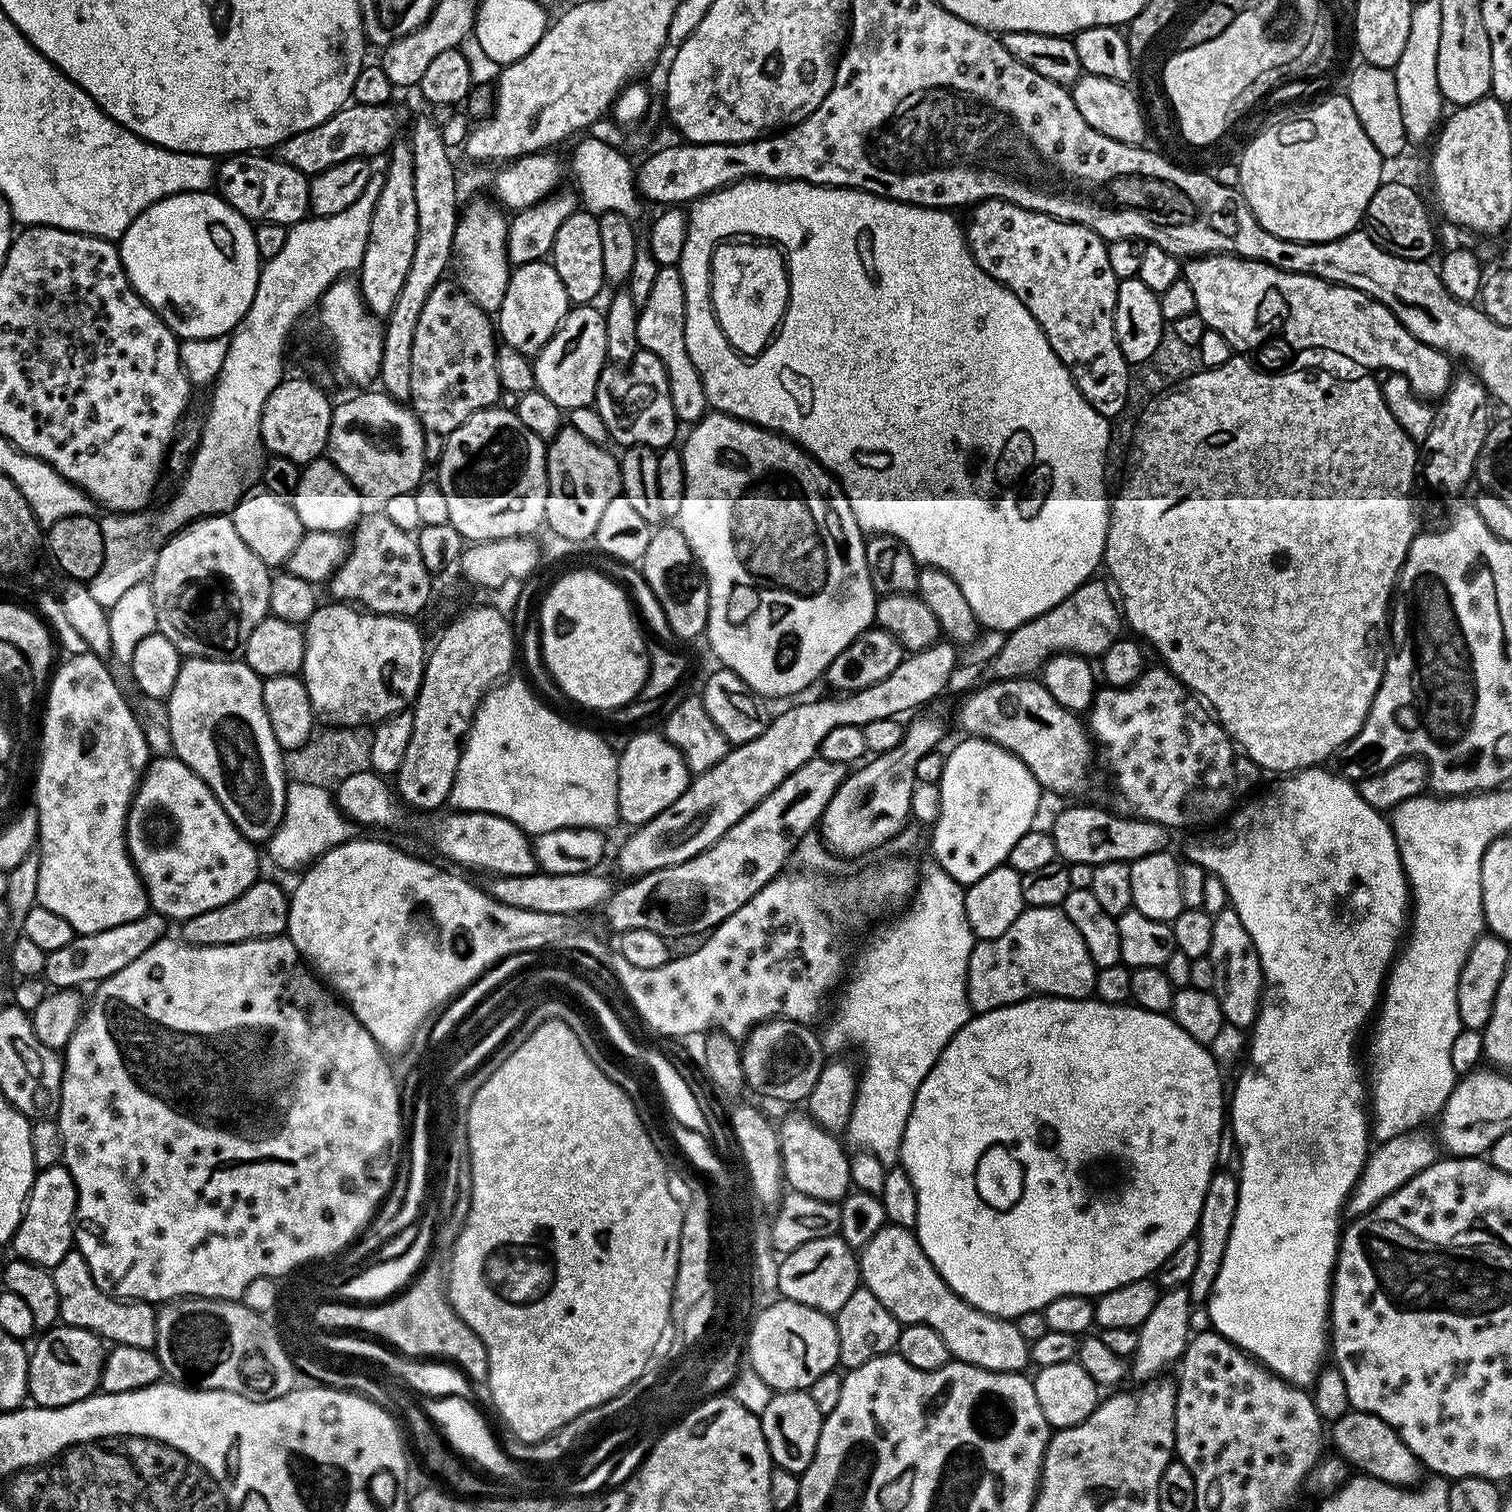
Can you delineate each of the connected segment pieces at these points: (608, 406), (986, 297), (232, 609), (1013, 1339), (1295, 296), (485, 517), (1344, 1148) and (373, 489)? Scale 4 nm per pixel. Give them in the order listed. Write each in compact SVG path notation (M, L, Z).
M640 350L627 366L608 366L598 378L596 412L606 422L606 430L620 446L641 444L663 450L673 443L678 429L674 406L670 402L670 382L666 366L658 354Z
M749 178L749 179L746 179L746 180L739 180L739 181L738 181L738 182L737 182L737 183L736 183L736 184L730 184L730 185L728 185L728 187L727 187L727 188L720 188L720 189L718 189L718 191L717 191L717 192L711 192L711 193L710 193L710 195L708 195L708 196L702 196L702 197L700 197L700 199L699 199L699 200L697 200L697 201L695 201L695 203L693 203L693 204L692 204L692 205L691 205L691 207L689 207L689 208L688 208L688 209L687 209L687 214L688 214L688 233L687 233L687 234L686 234L686 246L685 246L685 247L684 247L684 249L683 249L683 250L682 250L682 258L681 258L681 259L680 259L680 262L679 262L679 265L678 265L678 267L679 267L679 270L680 270L680 273L681 273L681 274L682 274L682 282L683 282L683 283L684 283L684 293L685 293L685 294L686 294L686 350L690 350L690 362L694 362L694 366L695 366L695 367L696 367L696 368L697 368L697 369L698 369L698 371L699 371L699 372L700 372L700 377L701 377L701 378L702 378L702 386L703 386L703 387L704 387L704 389L705 389L705 390L706 390L706 398L707 398L707 399L708 399L708 406L709 406L709 409L712 409L712 410L715 410L715 411L718 411L718 412L724 412L724 413L725 413L725 414L727 414L727 416L733 416L733 417L734 417L734 418L738 418L738 419L739 419L739 420L745 420L745 421L746 421L746 422L747 422L747 424L756 424L756 425L758 425L758 427L759 427L759 428L768 428L768 429L769 429L769 430L770 430L770 431L772 431L772 432L778 432L778 433L780 433L780 435L782 435L782 436L787 436L787 437L788 437L788 439L790 439L790 440L792 440L792 441L793 441L793 442L794 442L794 443L795 443L795 444L799 444L799 445L800 445L800 447L801 447L801 448L803 448L803 449L804 449L804 451L806 451L806 452L808 452L808 453L810 453L810 455L812 455L812 457L813 457L813 458L814 458L814 459L815 459L815 460L816 460L816 461L818 461L818 463L820 463L820 464L821 464L821 465L822 465L822 467L824 467L824 468L825 468L825 469L826 469L826 470L827 470L827 471L828 471L828 472L830 472L830 473L832 473L832 475L833 475L833 476L835 476L835 477L836 477L836 479L837 479L837 480L839 480L839 481L840 481L840 486L841 486L841 488L843 488L843 489L844 489L844 493L845 493L845 494L846 494L846 498L847 498L847 499L848 499L848 501L849 501L849 502L850 502L850 510L854 510L854 518L855 518L855 519L856 519L856 521L857 521L857 522L858 522L858 526L859 526L859 527L860 527L860 530L861 530L861 532L863 532L863 533L865 533L865 534L875 534L875 535L877 535L877 536L893 536L893 537L894 537L894 538L898 538L898 542L902 542L902 543L903 543L903 544L905 544L905 546L906 546L906 547L907 547L907 548L908 548L908 549L909 549L909 550L910 550L910 554L911 554L911 555L912 555L912 557L913 557L913 558L915 558L915 560L916 560L916 563L917 563L917 565L920 565L920 566L927 566L927 567L929 567L929 568L937 568L937 569L938 569L938 570L942 570L942 571L943 571L943 572L945 572L945 573L946 573L946 574L950 574L950 578L954 578L954 582L958 582L958 586L959 586L959 587L960 587L960 588L961 588L961 590L962 590L962 594L966 594L966 602L970 602L970 610L974 610L974 614L975 614L975 615L976 615L976 618L977 618L977 620L979 620L979 621L980 621L980 623L981 623L981 625L983 625L983 627L984 627L984 628L985 628L985 629L988 629L988 628L993 628L993 630L994 630L994 631L996 631L996 632L1000 632L1000 633L999 633L999 634L1007 634L1007 633L1010 633L1010 632L1013 632L1013 631L1014 631L1014 629L1015 629L1015 628L1017 628L1017 627L1018 627L1018 626L1022 626L1022 625L1023 625L1023 624L1025 624L1025 623L1026 623L1026 622L1030 622L1030 621L1031 621L1031 620L1033 620L1033 619L1034 619L1034 618L1038 618L1038 617L1039 617L1039 616L1044 616L1044 615L1046 615L1046 613L1048 613L1048 611L1049 611L1049 610L1050 610L1050 609L1052 609L1052 608L1053 608L1053 607L1054 607L1054 606L1058 606L1058 602L1062 602L1062 601L1063 601L1063 600L1064 600L1064 599L1065 599L1065 598L1067 598L1067 597L1068 597L1068 596L1069 596L1069 595L1070 595L1070 594L1074 594L1074 590L1078 590L1078 589L1079 589L1079 588L1080 588L1080 587L1082 587L1082 586L1083 586L1083 585L1084 585L1084 584L1087 584L1087 583L1088 583L1088 581L1089 581L1089 580L1091 580L1091 579L1093 579L1093 577L1095 577L1095 576L1096 576L1096 575L1097 575L1097 573L1096 573L1096 567L1097 567L1097 568L1098 568L1098 569L1099 569L1099 568L1100 568L1100 567L1101 567L1101 564L1102 564L1102 561L1103 561L1103 559L1104 559L1104 547L1105 547L1105 546L1106 546L1106 534L1107 534L1107 533L1108 533L1108 517L1109 517L1109 515L1110 515L1110 492L1109 492L1109 496L1108 496L1108 492L1107 492L1107 490L1106 490L1106 489L1104 489L1104 459L1106 459L1106 458L1107 458L1107 456L1108 456L1108 443L1110 443L1110 442L1111 442L1111 440L1112 440L1112 432L1111 432L1111 430L1110 430L1110 429L1108 429L1108 424L1110 424L1110 420L1109 420L1109 417L1106 417L1106 416L1103 416L1103 415L1102 415L1102 414L1098 414L1098 410L1094 410L1094 406L1090 406L1090 405L1089 405L1089 404L1088 404L1088 403L1087 403L1087 402L1086 402L1086 398L1085 398L1085 397L1084 397L1084 395L1083 395L1083 394L1082 394L1082 393L1080 393L1080 391L1079 391L1079 390L1078 390L1078 386L1077 386L1077 385L1076 385L1076 384L1075 384L1075 382L1074 382L1074 381L1072 381L1072 375L1071 375L1071 374L1069 374L1069 373L1068 373L1068 371L1067 371L1067 370L1066 370L1066 366L1065 366L1065 365L1064 365L1064 364L1063 364L1063 362L1061 362L1061 361L1060 361L1060 359L1058 359L1058 357L1056 357L1056 355L1055 355L1055 354L1054 354L1054 350L1053 350L1053 349L1052 349L1052 347L1051 347L1051 346L1050 346L1050 342L1049 342L1049 341L1048 341L1048 339L1047 339L1047 338L1046 338L1046 334L1042 334L1042 330L1041 330L1041 329L1040 329L1040 327L1039 327L1039 326L1038 326L1038 322L1037 322L1037 321L1036 321L1036 320L1035 320L1035 319L1034 319L1034 317L1032 317L1032 315L1031 315L1031 314L1030 314L1030 310L1026 310L1026 306L1022 306L1022 302L1021 302L1021 301L1020 301L1020 299L1019 299L1019 298L1018 298L1018 297L1017 297L1017 296L1015 296L1015 295L1014 295L1014 294L1013 294L1013 293L1012 293L1012 291L1010 291L1010 289L1009 289L1009 288L1007 288L1007 286L1006 286L1006 285L1005 285L1005 284L999 284L999 282L998 282L998 281L997 281L997 280L991 280L991 279L990 279L990 277L988 277L988 276L987 276L987 274L985 274L985 272L984 272L984 271L983 271L983 270L981 270L981 268L980 268L980 267L978 267L978 266L977 266L977 264L976 264L976 260L975 260L975 259L974 259L974 257L973 257L973 256L972 256L972 252L971 252L971 250L969 250L969 249L968 249L968 242L967 242L967 239L966 239L966 236L965 236L965 233L964 233L964 232L963 232L963 231L962 231L962 228L961 228L961 225L960 225L960 228L959 228L959 226L958 226L958 225L956 225L956 220L955 220L955 218L954 218L954 217L952 217L952 216L955 216L955 215L953 215L953 213L952 213L952 212L951 212L951 211L948 211L948 210L945 210L945 209L943 209L943 208L920 208L920 207L918 207L918 206L917 206L917 204L904 204L904 203L903 203L903 202L901 202L901 201L900 201L900 200L887 200L887 198L885 198L885 196L875 196L875 195L874 195L874 194L870 194L870 193L869 193L869 192L859 192L859 190L857 190L857 188L829 188L829 187L827 187L827 186L825 186L825 185L823 185L823 184L807 184L807 183L806 183L806 182L805 182L805 181L804 181L804 180L761 180L761 179L759 179L759 178Z
M231 515L202 516L175 532L160 545L150 583L153 606L157 612L157 629L180 651L181 657L201 660L243 660L246 642L264 617L269 615L270 582L268 565L242 542L234 530Z
M885 1224L867 1246L859 1249L858 1259L863 1287L870 1289L901 1325L925 1324L938 1330L949 1353L959 1363L995 1372L1019 1372L1029 1367L1030 1344L1018 1334L1015 1323L967 1304L938 1274L930 1258L926 1258L913 1229Z
M1213 254L1189 259L1183 265L1182 278L1190 286L1190 290L1194 290L1195 312L1203 318L1205 325L1209 329L1222 334L1222 337L1232 348L1233 353L1238 354L1243 349L1253 349L1261 352L1261 350L1265 349L1265 344L1272 344L1272 340L1280 340L1280 352L1288 352L1288 344L1296 344L1296 348L1300 348L1300 344L1313 344L1317 350L1324 351L1325 348L1328 352L1337 352L1340 356L1346 356L1348 359L1353 360L1354 363L1361 364L1364 367L1361 369L1385 368L1385 373L1396 373L1405 376L1412 384L1413 391L1421 398L1431 398L1430 396L1436 396L1435 398L1443 397L1444 393L1452 385L1454 379L1454 371L1452 372L1453 361L1445 353L1439 352L1436 348L1431 348L1429 344L1422 342L1418 338L1414 338L1414 334L1410 334L1410 330L1406 330L1406 326L1402 326L1402 322L1398 322L1396 315L1386 305L1375 300L1373 296L1368 296L1362 290L1354 290L1350 286L1342 286L1341 284L1332 284L1330 281L1323 280L1317 276L1283 272L1261 260L1247 260L1241 256L1227 254Z
M511 407L483 408L443 437L438 483L450 510L448 523L465 541L532 536L545 523L548 454L545 441L530 434Z
M1317 766L1315 768L1301 768L1295 774L1285 775L1268 793L1265 794L1264 800L1249 799L1239 810L1233 811L1227 817L1225 828L1217 827L1213 836L1196 836L1188 845L1185 846L1184 852L1187 863L1200 864L1205 872L1222 878L1222 886L1226 886L1226 894L1228 895L1228 903L1232 909L1238 914L1238 918L1242 918L1242 926L1246 926L1246 934L1250 934L1250 938L1254 942L1254 950L1258 950L1258 958L1262 966L1262 974L1264 975L1264 993L1260 995L1260 1009L1256 1015L1256 1022L1250 1029L1250 1039L1246 1044L1246 1061L1248 1065L1240 1072L1240 1077L1236 1080L1236 1085L1230 1088L1230 1136L1236 1139L1236 1148L1240 1151L1240 1168L1238 1167L1238 1179L1240 1181L1240 1193L1238 1194L1238 1210L1234 1214L1234 1226L1230 1230L1230 1242L1226 1242L1226 1254L1222 1258L1222 1266L1218 1270L1218 1278L1214 1278L1214 1286L1212 1292L1208 1295L1206 1307L1208 1307L1208 1320L1211 1327L1218 1333L1226 1337L1232 1344L1237 1344L1243 1352L1247 1352L1249 1356L1253 1356L1255 1360L1260 1361L1265 1368L1269 1368L1275 1376L1280 1376L1283 1380L1287 1380L1289 1384L1297 1386L1312 1386L1316 1383L1316 1377L1320 1375L1325 1367L1326 1357L1330 1352L1330 1301L1332 1299L1332 1274L1336 1271L1336 1256L1340 1252L1340 1238L1342 1235L1341 1216L1344 1210L1344 1204L1348 1200L1348 1195L1354 1190L1354 1186L1360 1181L1360 1172L1364 1169L1364 1164L1368 1161L1370 1151L1370 1092L1366 1087L1366 1076L1360 1073L1360 1060L1356 1057L1356 1039L1360 1036L1360 1031L1369 1027L1370 1021L1373 1019L1374 1013L1377 1011L1380 1003L1380 997L1384 990L1384 982L1388 978L1388 969L1392 967L1392 961L1396 959L1396 953L1402 947L1402 941L1406 936L1406 929L1410 924L1410 889L1408 887L1408 879L1404 873L1404 867L1400 861L1400 851L1396 845L1396 839L1392 833L1392 825L1381 813L1369 806L1362 798L1360 788L1351 780L1345 780L1343 776L1335 771L1329 770L1327 767Z
M360 390L357 396L337 403L332 410L330 434L326 449L327 459L332 461L345 478L360 492L361 496L383 502L394 498L394 494L406 494L425 479L426 437L420 419L407 403L398 401L383 390Z

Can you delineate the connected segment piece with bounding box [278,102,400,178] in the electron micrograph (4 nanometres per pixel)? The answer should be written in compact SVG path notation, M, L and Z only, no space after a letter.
M352 102L339 108L329 120L314 126L310 130L302 130L279 145L279 159L285 160L290 166L302 170L305 176L311 178L317 172L326 170L338 162L346 162L350 158L373 158L381 152L387 153L392 145L397 143L400 132L400 112L392 108L391 103L382 106L361 108Z

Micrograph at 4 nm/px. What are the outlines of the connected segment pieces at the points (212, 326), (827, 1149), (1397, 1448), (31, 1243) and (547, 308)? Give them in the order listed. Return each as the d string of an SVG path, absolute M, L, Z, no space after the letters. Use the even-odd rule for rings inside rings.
M215 191L206 192L179 192L173 196L162 198L154 202L130 226L118 241L120 250L120 261L124 267L124 272L128 276L128 281L132 284L132 289L140 295L153 310L164 320L165 324L176 333L177 337L189 340L190 338L210 338L211 336L228 336L237 322L244 317L250 302L254 298L254 290L258 286L258 278L262 261L258 254L258 246L254 242L254 228L249 221L244 219L242 214L238 214L231 206L225 202Z
M807 1114L788 1116L784 1121L779 1121L778 1131L784 1178L791 1191L810 1194L810 1198L837 1202L848 1195L852 1182L848 1165L849 1153L844 1152L837 1137L822 1130L822 1126L815 1124L812 1117Z
M1350 1410L1342 1418L1335 1420L1331 1428L1335 1455L1357 1473L1373 1476L1376 1480L1394 1484L1398 1488L1412 1488L1421 1483L1420 1459L1413 1454L1410 1446L1406 1446L1406 1442L1402 1442L1402 1438L1389 1424L1382 1422L1382 1418L1369 1412Z
M63 1163L49 1168L41 1168L36 1173L28 1202L24 1205L24 1217L11 1238L10 1248L21 1260L40 1264L43 1268L53 1269L68 1252L74 1248L74 1221L76 1219L76 1187L74 1178Z
M547 259L513 267L505 298L498 311L499 339L507 347L518 350L524 356L535 357L536 353L542 350L542 346L550 342L569 307L566 286L562 286L558 270L554 270L554 266Z

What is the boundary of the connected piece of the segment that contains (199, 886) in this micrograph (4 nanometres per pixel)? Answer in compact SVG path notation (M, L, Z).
M172 754L156 756L144 769L140 785L132 796L132 805L128 808L126 835L128 856L148 892L151 911L169 921L183 922L194 918L194 914L214 910L214 906L226 906L226 902L238 898L238 894L245 892L258 878L259 872L256 871L260 868L260 860L256 857L257 845L236 829L203 778Z

